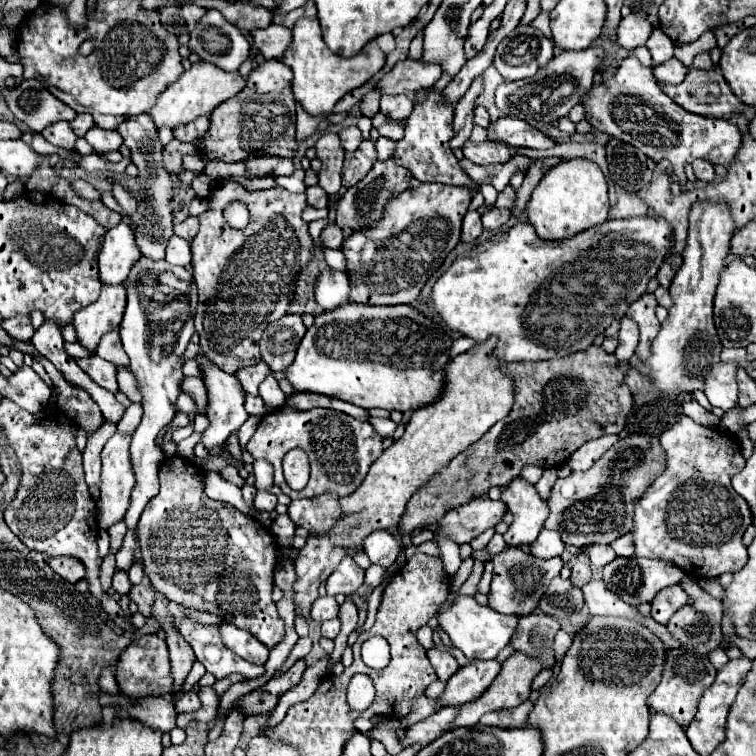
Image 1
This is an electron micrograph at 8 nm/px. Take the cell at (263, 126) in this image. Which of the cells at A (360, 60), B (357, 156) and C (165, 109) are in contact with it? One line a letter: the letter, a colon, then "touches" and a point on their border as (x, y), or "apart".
A: touches (292, 79)
B: apart
C: touches (229, 98)

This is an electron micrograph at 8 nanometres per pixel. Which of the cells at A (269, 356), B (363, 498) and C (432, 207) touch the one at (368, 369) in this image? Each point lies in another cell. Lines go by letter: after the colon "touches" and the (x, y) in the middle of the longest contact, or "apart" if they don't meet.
A: touches (296, 351)
B: touches (439, 396)
C: touches (379, 305)

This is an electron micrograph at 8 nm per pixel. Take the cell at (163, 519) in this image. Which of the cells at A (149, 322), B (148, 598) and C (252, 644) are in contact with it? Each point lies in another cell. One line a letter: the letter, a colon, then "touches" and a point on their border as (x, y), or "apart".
A: touches (152, 497)
B: touches (152, 587)
C: touches (249, 633)

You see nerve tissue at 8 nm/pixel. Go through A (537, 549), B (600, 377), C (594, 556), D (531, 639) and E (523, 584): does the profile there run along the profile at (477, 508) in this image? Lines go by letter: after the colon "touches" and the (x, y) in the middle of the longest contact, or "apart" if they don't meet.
A: apart
B: touches (459, 505)
C: apart
D: apart
E: apart

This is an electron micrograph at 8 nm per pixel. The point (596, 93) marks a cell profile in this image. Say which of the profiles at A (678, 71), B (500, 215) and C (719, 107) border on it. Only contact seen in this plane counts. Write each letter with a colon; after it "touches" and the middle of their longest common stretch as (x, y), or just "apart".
A: touches (654, 76)
B: apart
C: touches (685, 108)

